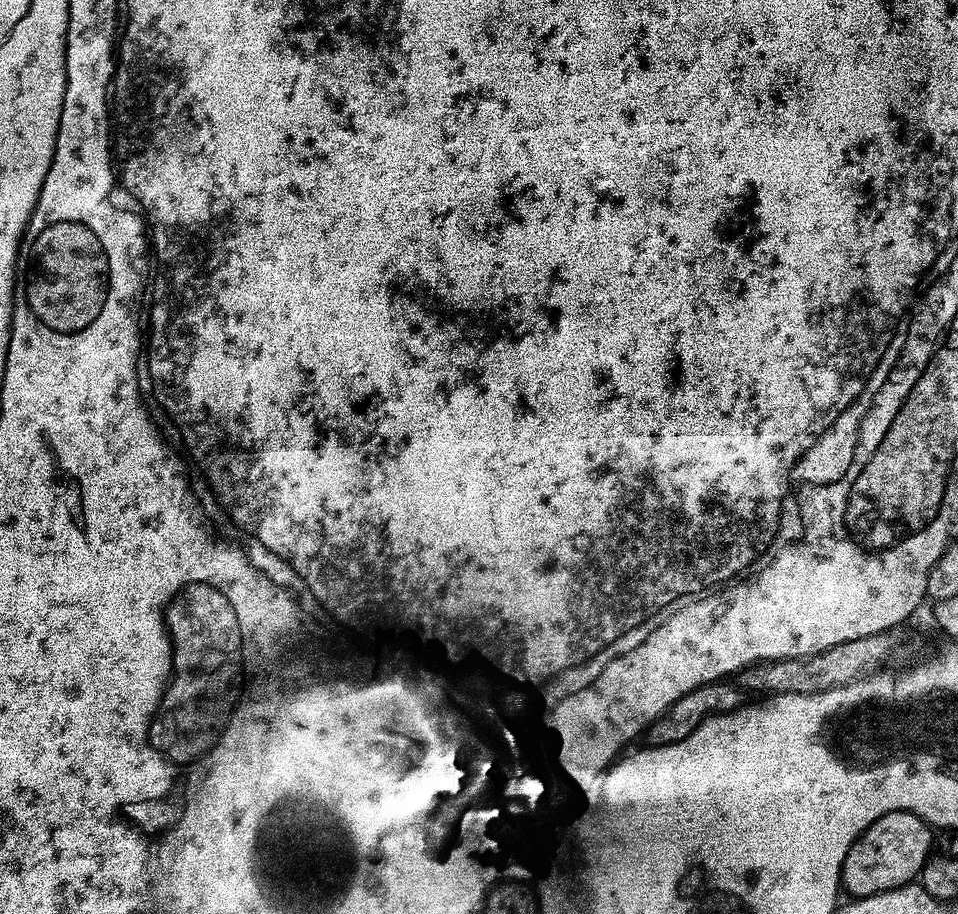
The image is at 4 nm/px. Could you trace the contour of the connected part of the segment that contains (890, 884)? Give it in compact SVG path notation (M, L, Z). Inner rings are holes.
M891 812L874 822L861 834L846 854L840 868L840 882L852 898L873 896L911 884L930 859L933 829L913 812Z

